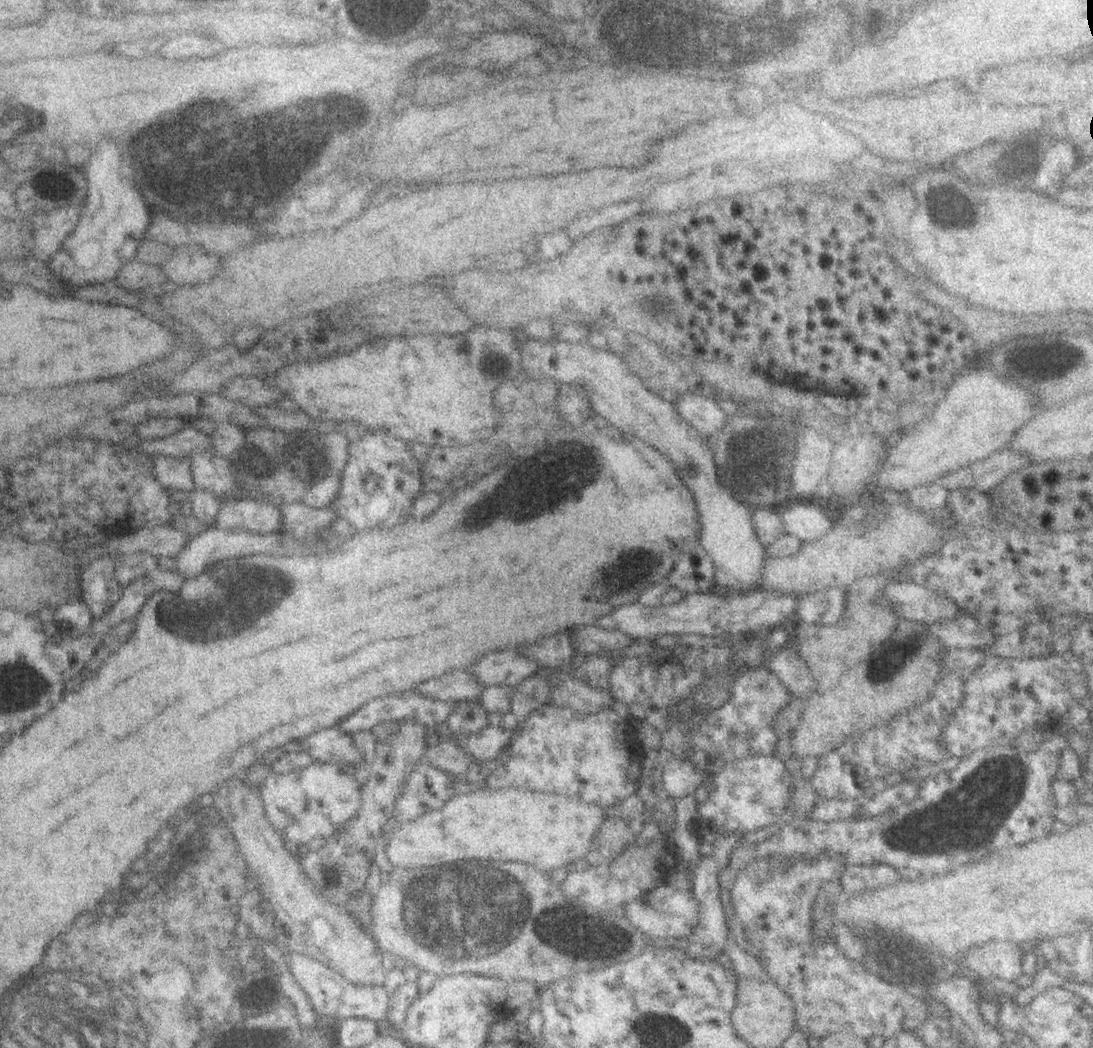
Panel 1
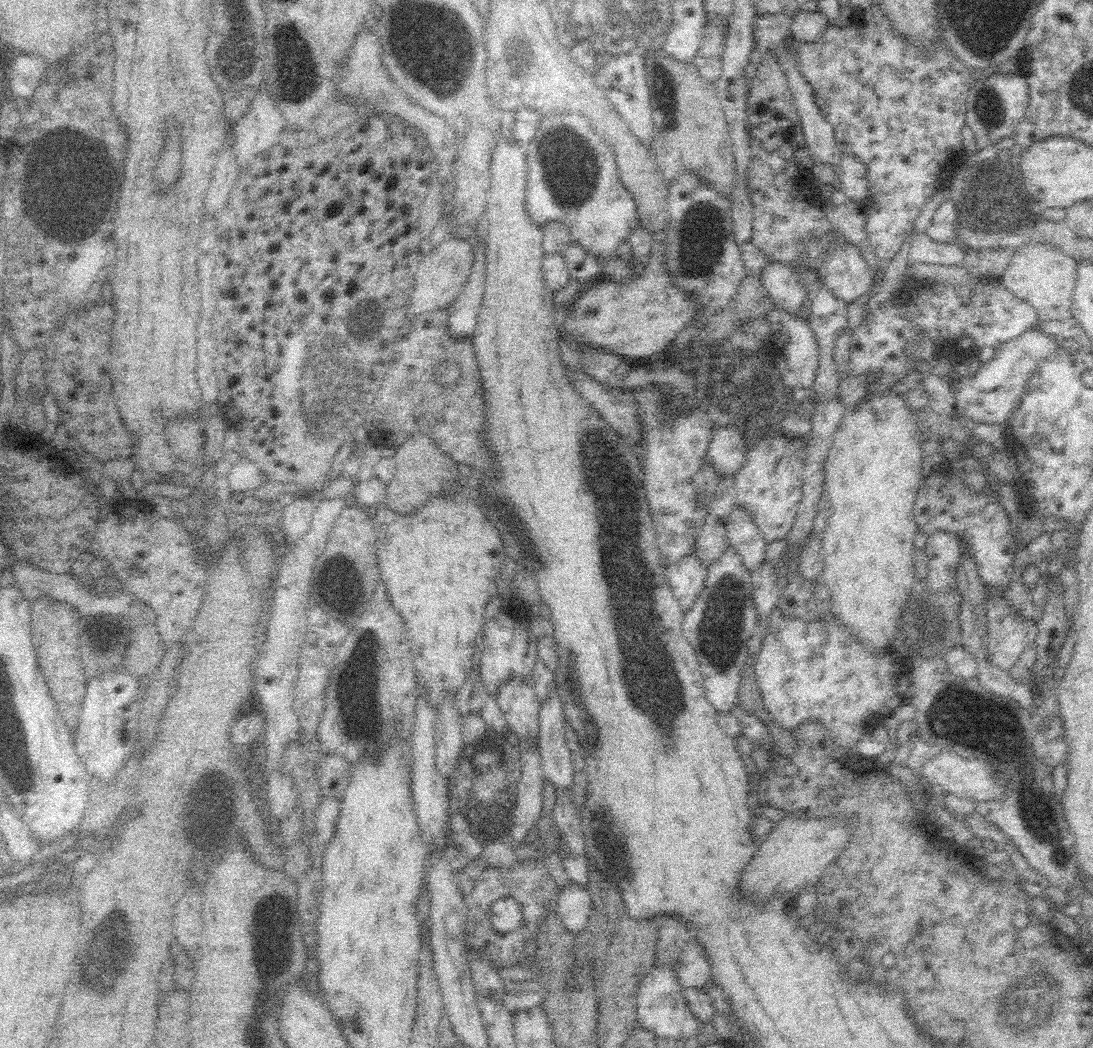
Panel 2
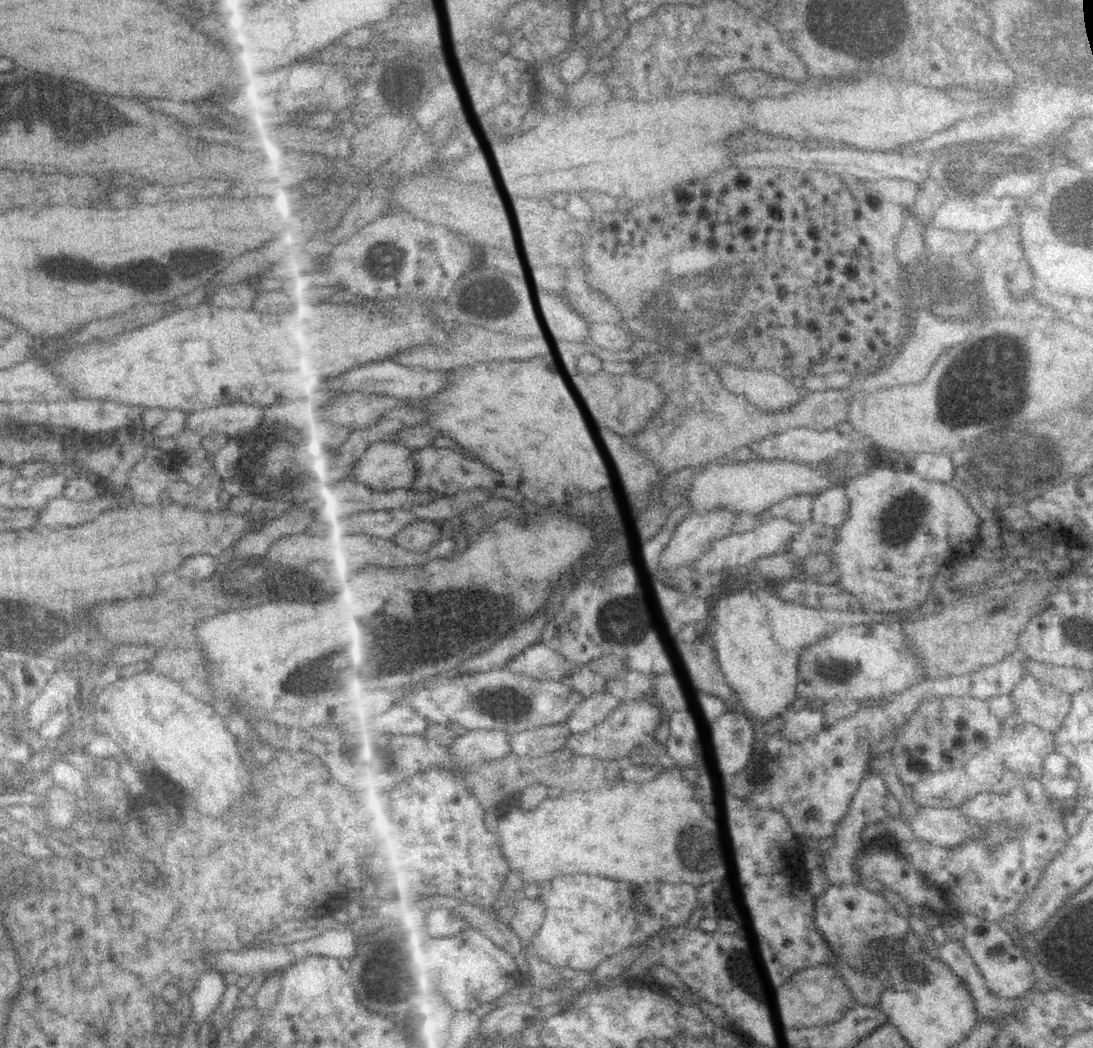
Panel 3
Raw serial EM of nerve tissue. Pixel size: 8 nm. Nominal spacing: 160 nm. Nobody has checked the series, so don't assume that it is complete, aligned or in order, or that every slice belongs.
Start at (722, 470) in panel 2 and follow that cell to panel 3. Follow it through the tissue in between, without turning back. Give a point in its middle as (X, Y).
(669, 691)

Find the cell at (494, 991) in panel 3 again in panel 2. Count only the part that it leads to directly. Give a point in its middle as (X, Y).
(1009, 637)

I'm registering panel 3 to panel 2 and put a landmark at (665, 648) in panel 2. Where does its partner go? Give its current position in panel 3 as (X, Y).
(448, 646)

